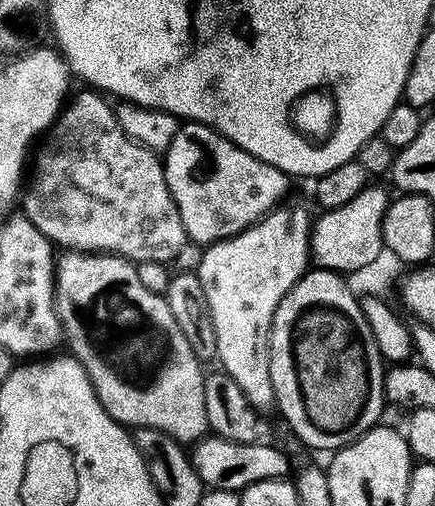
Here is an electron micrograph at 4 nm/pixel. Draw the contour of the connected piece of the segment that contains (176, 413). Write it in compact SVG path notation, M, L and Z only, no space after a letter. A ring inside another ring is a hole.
M65 250L56 260L56 312L64 330L63 342L86 369L98 401L117 423L128 429L158 429L179 443L195 445L210 431L203 397L206 371L175 321L165 296L159 290L151 291L140 271L131 259L120 255Z

